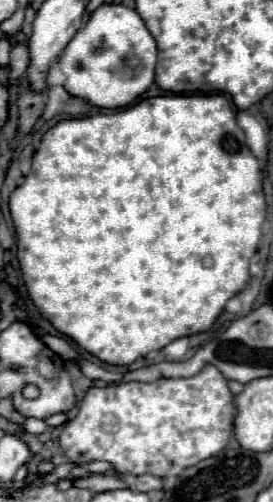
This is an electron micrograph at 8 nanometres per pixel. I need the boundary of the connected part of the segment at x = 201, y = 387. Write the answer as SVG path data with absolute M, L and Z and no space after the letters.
M206 363L200 373L186 379L160 377L154 383L132 381L88 389L78 415L64 423L60 445L76 465L108 461L118 475L148 473L164 479L218 455L230 439L234 411L228 379Z

